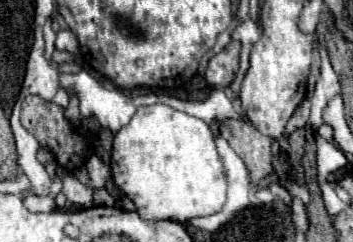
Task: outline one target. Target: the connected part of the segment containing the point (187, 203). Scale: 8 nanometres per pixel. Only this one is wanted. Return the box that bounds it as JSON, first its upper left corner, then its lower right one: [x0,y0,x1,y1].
[111,105,227,223]

